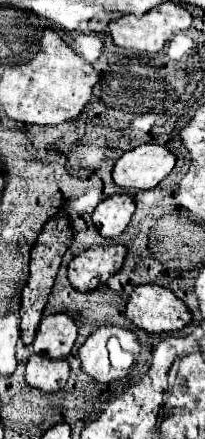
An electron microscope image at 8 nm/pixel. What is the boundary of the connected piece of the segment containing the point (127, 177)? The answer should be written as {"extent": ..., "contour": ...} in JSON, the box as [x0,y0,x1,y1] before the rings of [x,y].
{"extent":[112,145,176,189],"contour":[[[140,145],[116,161],[112,179],[120,187],[152,189],[174,169],[174,163],[176,155],[164,145]]]}

